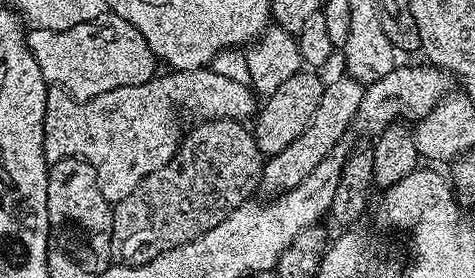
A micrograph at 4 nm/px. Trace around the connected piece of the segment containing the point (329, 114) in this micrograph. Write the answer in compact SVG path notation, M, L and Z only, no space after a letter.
M348 76L337 78L333 83L330 81L325 87L323 96L319 96L319 108L315 108L303 136L299 136L299 140L291 140L287 148L276 151L266 161L263 175L264 189L271 190L269 192L280 192L295 188L296 185L303 183L303 178L309 172L314 171L316 165L329 156L339 144L344 143L345 132L350 131L365 89L362 83Z

